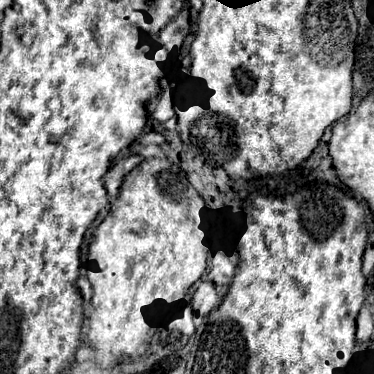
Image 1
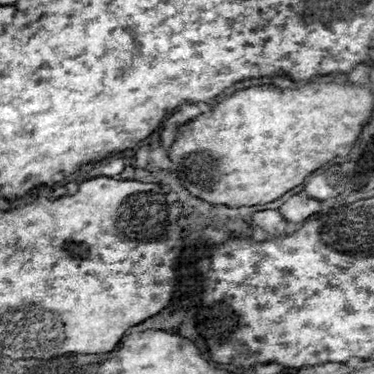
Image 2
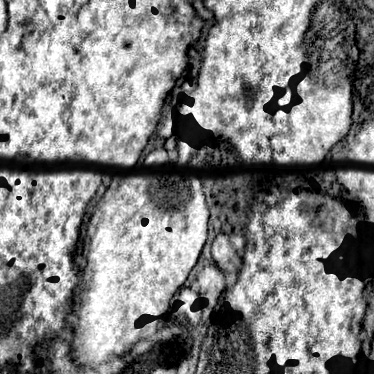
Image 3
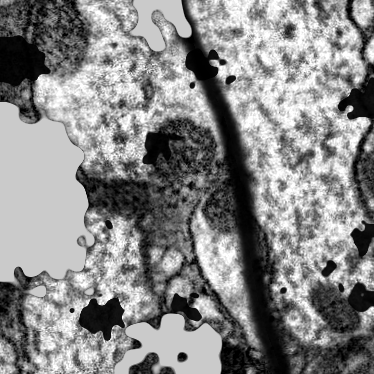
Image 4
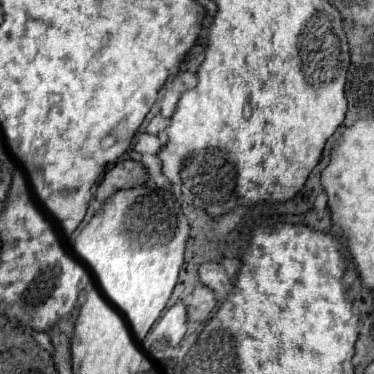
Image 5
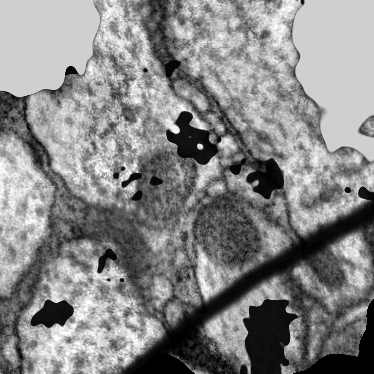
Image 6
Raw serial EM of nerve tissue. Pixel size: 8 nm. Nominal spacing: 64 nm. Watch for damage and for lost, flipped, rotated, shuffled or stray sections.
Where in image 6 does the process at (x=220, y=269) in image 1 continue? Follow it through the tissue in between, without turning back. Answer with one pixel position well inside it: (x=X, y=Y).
(x=163, y=290)

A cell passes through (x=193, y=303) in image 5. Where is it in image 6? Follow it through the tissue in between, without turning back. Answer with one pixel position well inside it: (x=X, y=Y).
(x=176, y=314)

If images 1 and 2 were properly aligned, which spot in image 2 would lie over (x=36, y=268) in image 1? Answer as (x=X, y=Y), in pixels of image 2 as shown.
(x=271, y=37)

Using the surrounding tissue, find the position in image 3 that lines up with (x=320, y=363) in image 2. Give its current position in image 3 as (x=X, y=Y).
(x=361, y=310)

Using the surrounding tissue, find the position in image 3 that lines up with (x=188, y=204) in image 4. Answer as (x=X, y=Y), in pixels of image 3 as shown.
(x=209, y=191)

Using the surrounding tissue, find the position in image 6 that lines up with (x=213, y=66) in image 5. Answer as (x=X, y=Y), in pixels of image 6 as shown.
(x=158, y=73)

